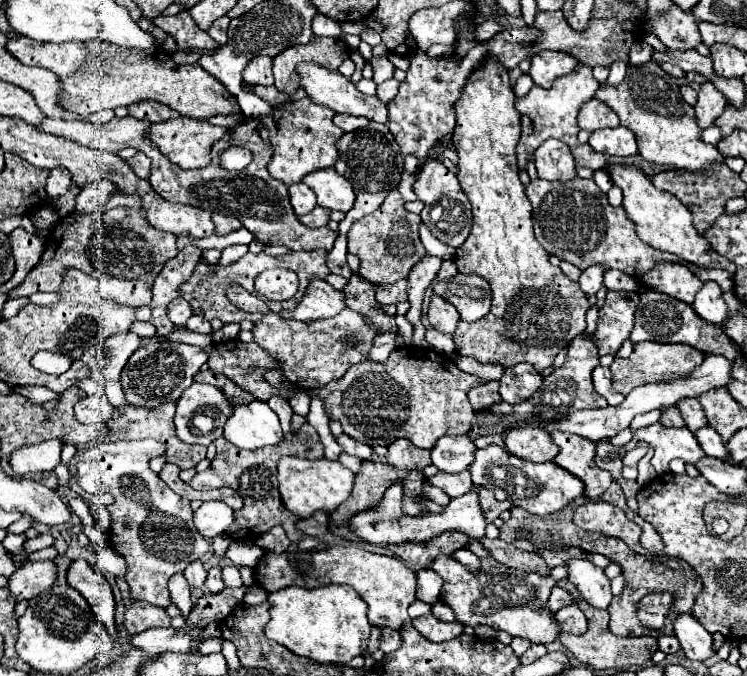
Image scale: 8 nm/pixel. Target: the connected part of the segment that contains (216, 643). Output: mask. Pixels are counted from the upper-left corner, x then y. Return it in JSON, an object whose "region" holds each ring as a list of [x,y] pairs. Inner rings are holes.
{"region":[[[208,638],[202,640],[198,646],[198,654],[212,654],[212,652],[222,652],[222,638]]]}

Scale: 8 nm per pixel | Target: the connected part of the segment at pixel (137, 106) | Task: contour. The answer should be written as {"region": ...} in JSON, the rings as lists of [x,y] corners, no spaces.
{"region":[[[142,100],[142,102],[134,102],[128,106],[128,114],[134,118],[142,118],[148,122],[162,122],[162,120],[170,120],[176,118],[178,114],[168,108],[166,104],[160,104],[156,100]]]}

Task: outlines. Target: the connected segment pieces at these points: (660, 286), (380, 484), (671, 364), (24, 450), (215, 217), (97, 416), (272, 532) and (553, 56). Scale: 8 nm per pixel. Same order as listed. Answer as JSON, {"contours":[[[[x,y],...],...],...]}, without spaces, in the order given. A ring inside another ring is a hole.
{"contours":[[[[660,264],[642,276],[646,286],[652,286],[658,292],[674,296],[686,304],[694,302],[694,296],[702,288],[702,282],[682,264]]],[[[376,460],[362,462],[362,468],[354,480],[352,496],[336,510],[336,516],[330,516],[330,524],[340,524],[340,520],[348,520],[348,516],[376,506],[392,480],[396,480],[396,470],[392,466]]],[[[640,342],[634,346],[634,352],[628,358],[616,358],[610,366],[612,370],[612,388],[616,392],[626,394],[628,388],[652,384],[652,382],[672,382],[678,378],[688,376],[694,368],[704,362],[706,354],[690,348],[686,344],[660,344],[660,342]]],[[[46,440],[40,444],[26,444],[16,448],[10,456],[10,466],[14,474],[36,474],[36,472],[52,472],[60,464],[60,440]]],[[[216,212],[212,214],[212,222],[216,224],[216,234],[220,234],[220,236],[226,236],[226,234],[242,228],[240,220],[236,220],[232,216],[222,216],[222,214],[216,214]]],[[[96,394],[96,396],[86,396],[84,400],[80,400],[80,404],[76,404],[74,412],[82,424],[106,426],[108,420],[112,420],[116,408],[108,402],[108,398],[104,394]]],[[[276,526],[276,528],[270,528],[268,532],[264,532],[264,534],[256,540],[256,544],[258,544],[262,550],[266,550],[266,552],[282,554],[282,552],[286,552],[286,548],[290,546],[290,540],[288,540],[284,528],[282,528],[282,526]]],[[[542,50],[532,58],[532,68],[530,68],[530,76],[534,80],[534,84],[548,88],[558,76],[564,76],[568,72],[572,72],[572,68],[576,68],[580,62],[566,54],[566,52],[554,52],[554,50]]]]}

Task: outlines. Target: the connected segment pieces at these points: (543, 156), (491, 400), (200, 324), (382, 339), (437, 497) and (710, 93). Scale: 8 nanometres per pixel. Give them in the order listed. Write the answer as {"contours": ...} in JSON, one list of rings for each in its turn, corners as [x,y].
{"contours":[[[[554,138],[546,140],[544,144],[540,144],[534,156],[536,156],[536,170],[540,178],[558,180],[558,182],[568,182],[578,178],[576,162],[560,140]]],[[[492,380],[488,384],[482,384],[480,388],[472,388],[472,392],[468,392],[468,400],[476,412],[482,412],[484,408],[490,408],[494,404],[500,404],[502,398],[498,394],[498,382]]],[[[192,316],[186,322],[186,328],[192,330],[192,332],[200,332],[200,334],[210,334],[212,332],[212,326],[210,326],[208,320],[204,320],[204,316]]],[[[384,332],[384,334],[376,336],[376,340],[374,340],[374,346],[372,346],[372,352],[370,352],[370,360],[384,362],[394,348],[396,348],[396,334],[394,332]]],[[[428,480],[424,482],[424,494],[428,496],[428,500],[432,500],[432,502],[436,502],[436,504],[440,504],[440,506],[444,506],[450,498],[440,490],[440,488],[436,488],[436,486],[432,486]]],[[[710,82],[692,84],[692,88],[698,92],[698,102],[694,106],[698,124],[700,124],[700,128],[708,128],[714,124],[714,120],[720,116],[720,112],[724,112],[728,102],[722,96],[722,92],[718,92]]]]}

